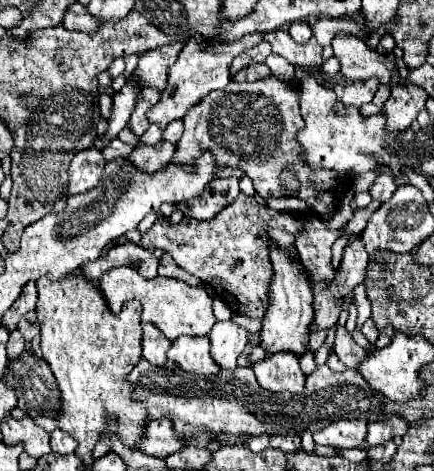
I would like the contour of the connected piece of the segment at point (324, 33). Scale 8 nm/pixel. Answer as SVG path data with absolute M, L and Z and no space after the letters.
M321 18L311 26L313 38L321 44L327 46L331 44L331 40L335 38L335 34L339 32L347 32L347 34L355 34L355 36L367 36L367 30L361 22L357 20L331 20L331 18Z

